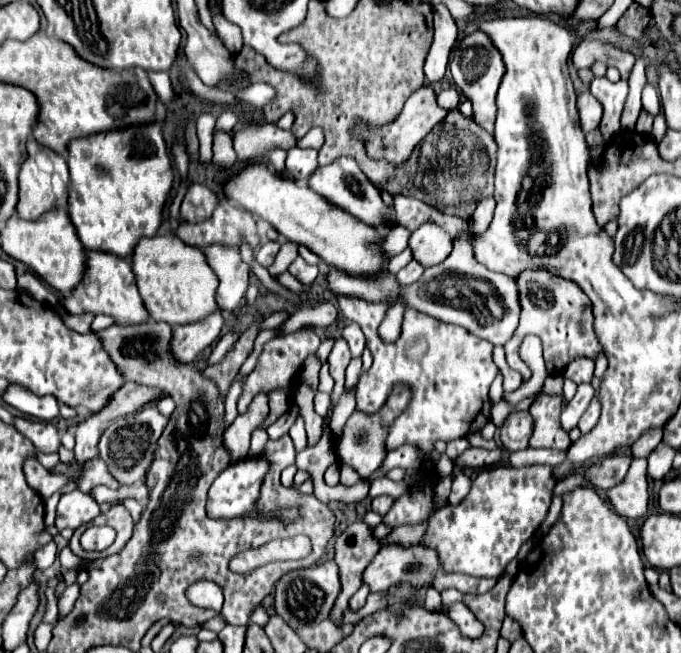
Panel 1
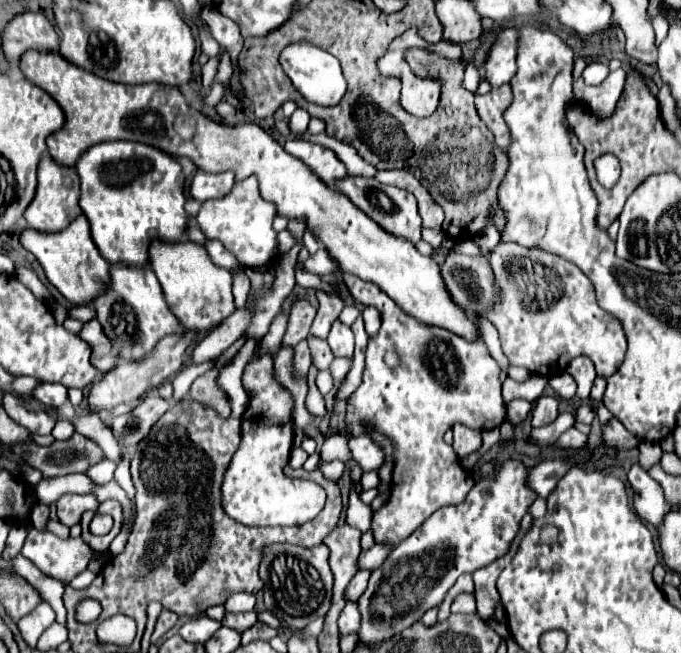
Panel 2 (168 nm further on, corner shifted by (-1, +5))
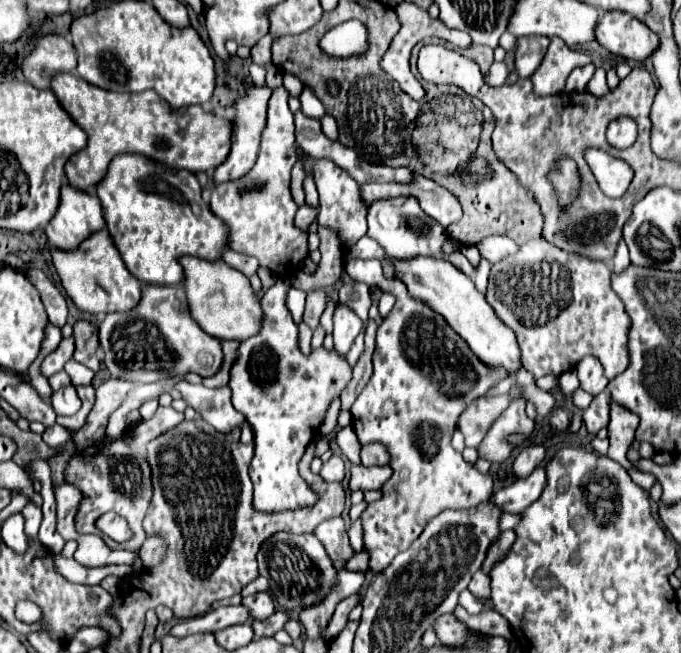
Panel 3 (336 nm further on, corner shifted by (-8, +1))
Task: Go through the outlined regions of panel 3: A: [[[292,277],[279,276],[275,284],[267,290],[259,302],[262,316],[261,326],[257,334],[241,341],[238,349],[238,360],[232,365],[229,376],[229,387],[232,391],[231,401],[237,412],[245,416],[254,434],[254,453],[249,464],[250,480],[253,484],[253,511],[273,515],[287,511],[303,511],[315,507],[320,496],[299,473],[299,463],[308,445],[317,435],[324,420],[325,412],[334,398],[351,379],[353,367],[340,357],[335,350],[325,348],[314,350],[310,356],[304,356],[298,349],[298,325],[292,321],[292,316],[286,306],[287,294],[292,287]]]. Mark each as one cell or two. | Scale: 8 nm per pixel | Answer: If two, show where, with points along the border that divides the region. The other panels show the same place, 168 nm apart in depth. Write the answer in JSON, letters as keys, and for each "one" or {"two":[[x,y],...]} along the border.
{"A":"one"}

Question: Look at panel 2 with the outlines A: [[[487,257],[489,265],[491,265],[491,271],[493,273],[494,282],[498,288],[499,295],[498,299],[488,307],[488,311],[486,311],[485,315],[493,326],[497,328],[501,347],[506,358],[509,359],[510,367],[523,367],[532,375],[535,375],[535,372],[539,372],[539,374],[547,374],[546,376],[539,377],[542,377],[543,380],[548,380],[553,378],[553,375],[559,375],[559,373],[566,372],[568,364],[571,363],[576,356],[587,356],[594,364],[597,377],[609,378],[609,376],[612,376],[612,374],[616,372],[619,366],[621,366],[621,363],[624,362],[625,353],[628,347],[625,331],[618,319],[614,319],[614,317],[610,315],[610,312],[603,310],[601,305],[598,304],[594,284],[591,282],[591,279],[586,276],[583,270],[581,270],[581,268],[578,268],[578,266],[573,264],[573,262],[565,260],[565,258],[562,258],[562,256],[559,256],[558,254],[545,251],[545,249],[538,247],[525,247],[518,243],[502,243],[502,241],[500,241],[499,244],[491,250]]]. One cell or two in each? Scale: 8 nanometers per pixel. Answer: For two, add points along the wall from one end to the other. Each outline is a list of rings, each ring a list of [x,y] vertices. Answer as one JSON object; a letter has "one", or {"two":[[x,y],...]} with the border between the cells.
{"A":"one"}

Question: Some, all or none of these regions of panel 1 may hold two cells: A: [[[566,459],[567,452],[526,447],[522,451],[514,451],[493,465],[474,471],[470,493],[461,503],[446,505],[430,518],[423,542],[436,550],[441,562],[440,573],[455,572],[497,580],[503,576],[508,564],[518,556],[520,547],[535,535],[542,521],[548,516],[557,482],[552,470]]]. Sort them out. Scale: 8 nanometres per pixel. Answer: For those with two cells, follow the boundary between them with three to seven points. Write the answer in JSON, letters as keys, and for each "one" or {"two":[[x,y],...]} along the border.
{"A":{"two":[[504,458],[515,466],[538,463],[549,464],[552,467]]}}

